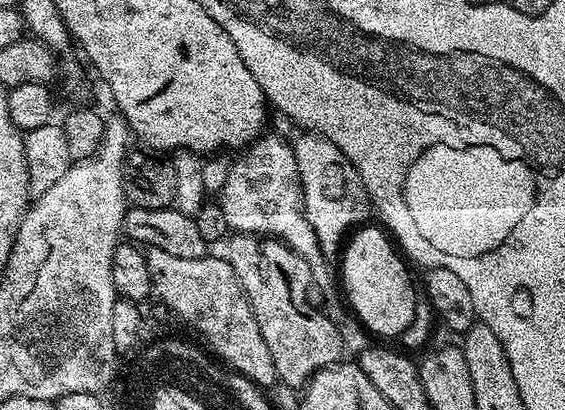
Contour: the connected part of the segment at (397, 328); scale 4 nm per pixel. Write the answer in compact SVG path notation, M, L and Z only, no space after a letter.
M359 226L349 236L341 252L342 283L346 286L351 309L372 334L401 337L416 313L419 296L414 295L414 283L410 280L409 269L406 268L407 260L400 254L391 236L381 226L370 226Z

